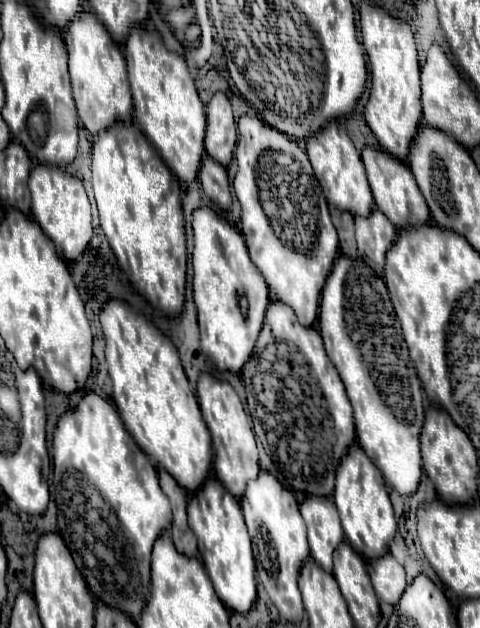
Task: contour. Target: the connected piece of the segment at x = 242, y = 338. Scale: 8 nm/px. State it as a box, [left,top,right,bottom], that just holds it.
[192,207,258,373]

